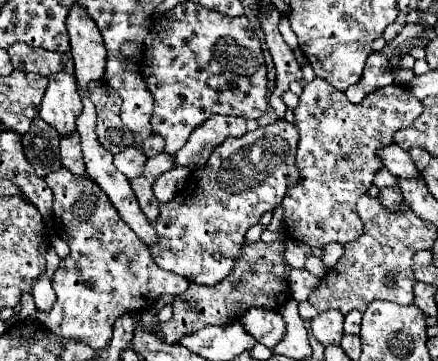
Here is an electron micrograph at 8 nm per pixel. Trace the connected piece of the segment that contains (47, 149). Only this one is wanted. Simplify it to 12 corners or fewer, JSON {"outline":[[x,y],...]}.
{"outline":[[35,118],[21,138],[39,178],[61,168],[59,134]]}

